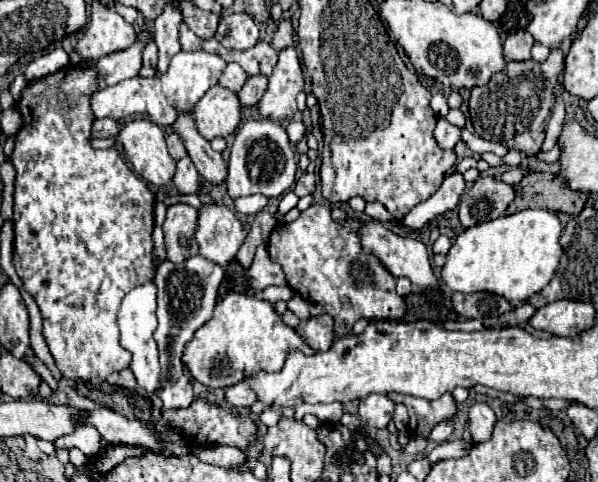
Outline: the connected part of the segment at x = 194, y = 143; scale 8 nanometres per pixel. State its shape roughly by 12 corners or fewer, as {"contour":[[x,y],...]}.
{"contour":[[180,115],[172,129],[182,135],[200,177],[214,185],[228,175],[222,153],[198,133],[192,117]]}

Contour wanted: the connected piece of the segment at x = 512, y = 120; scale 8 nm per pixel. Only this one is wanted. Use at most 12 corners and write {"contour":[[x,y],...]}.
{"contour":[[564,53],[508,61],[470,95],[482,139],[536,155]]}

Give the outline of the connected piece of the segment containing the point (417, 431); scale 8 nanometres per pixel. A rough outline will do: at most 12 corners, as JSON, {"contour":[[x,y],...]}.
{"contour":[[450,393],[436,401],[410,395],[388,395],[404,403],[412,435],[428,437],[432,427],[454,419]]}

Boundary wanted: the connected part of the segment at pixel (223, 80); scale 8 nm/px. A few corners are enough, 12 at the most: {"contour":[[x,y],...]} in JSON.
{"contour":[[228,63],[218,85],[238,93],[248,75],[238,63]]}

